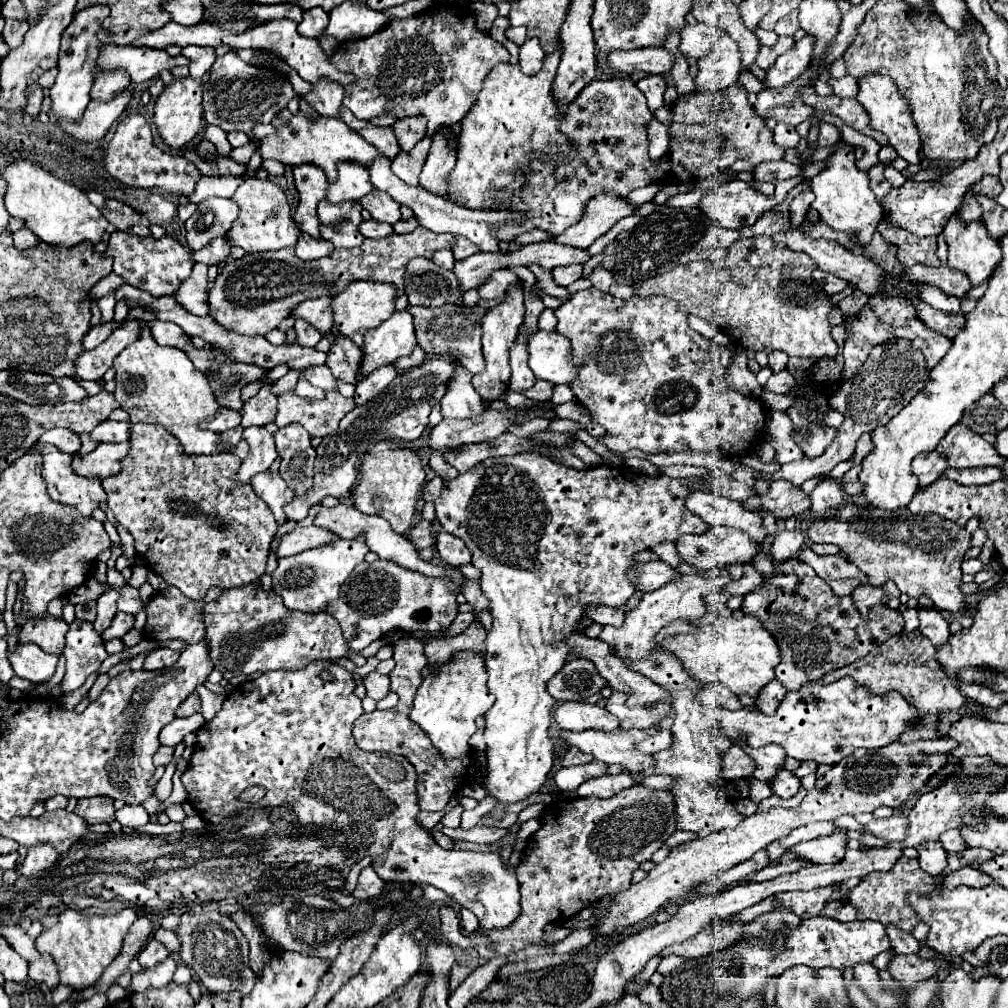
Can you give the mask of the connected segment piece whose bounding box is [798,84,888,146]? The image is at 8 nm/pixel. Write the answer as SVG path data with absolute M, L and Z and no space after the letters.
M804 86L798 90L798 96L802 98L804 104L812 106L814 110L820 110L820 112L828 112L828 114L834 114L838 116L844 124L852 126L854 130L866 134L866 136L872 136L880 146L888 144L888 136L886 134L880 134L878 130L872 130L870 126L870 118L868 118L868 112L864 110L864 106L860 106L858 100L840 100L836 98L834 94L830 96L820 96L816 94L814 86Z

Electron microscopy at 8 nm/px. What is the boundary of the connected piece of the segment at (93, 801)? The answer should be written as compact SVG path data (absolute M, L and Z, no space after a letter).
M96 796L96 798L84 798L78 800L74 812L84 818L88 824L100 824L100 822L108 822L112 824L114 818L114 804L110 798L106 796Z

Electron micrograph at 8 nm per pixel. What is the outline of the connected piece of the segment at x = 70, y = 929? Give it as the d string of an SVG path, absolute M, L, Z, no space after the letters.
M124 908L116 914L82 914L80 910L64 910L58 918L58 924L42 930L36 938L36 950L48 952L60 974L60 984L66 984L74 990L96 986L106 966L120 954L124 936L128 934L130 926L136 922L138 914L132 908Z

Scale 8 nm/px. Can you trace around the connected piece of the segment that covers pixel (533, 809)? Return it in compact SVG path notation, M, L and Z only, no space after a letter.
M530 804L530 806L526 806L526 808L518 814L518 820L516 824L511 826L508 834L510 834L510 832L516 833L522 822L526 822L526 820L530 820L530 818L542 818L544 808L546 808L546 804Z

